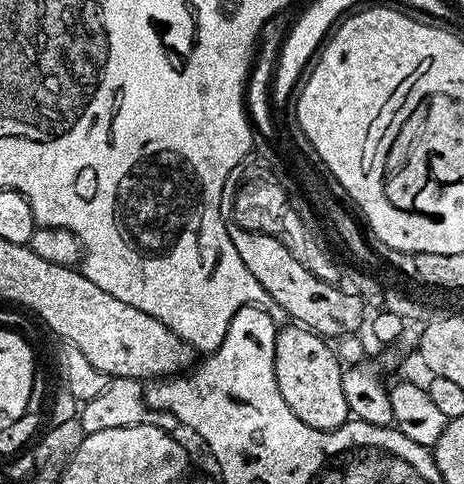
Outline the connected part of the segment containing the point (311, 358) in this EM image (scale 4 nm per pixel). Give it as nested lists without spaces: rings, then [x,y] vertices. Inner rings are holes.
[[[294,322],[280,327],[275,333],[275,373],[277,374],[277,390],[281,390],[281,398],[285,398],[285,406],[297,414],[305,426],[313,426],[317,430],[333,430],[346,424],[349,419],[345,394],[343,393],[344,365],[341,363],[336,349],[331,348],[326,339]]]

